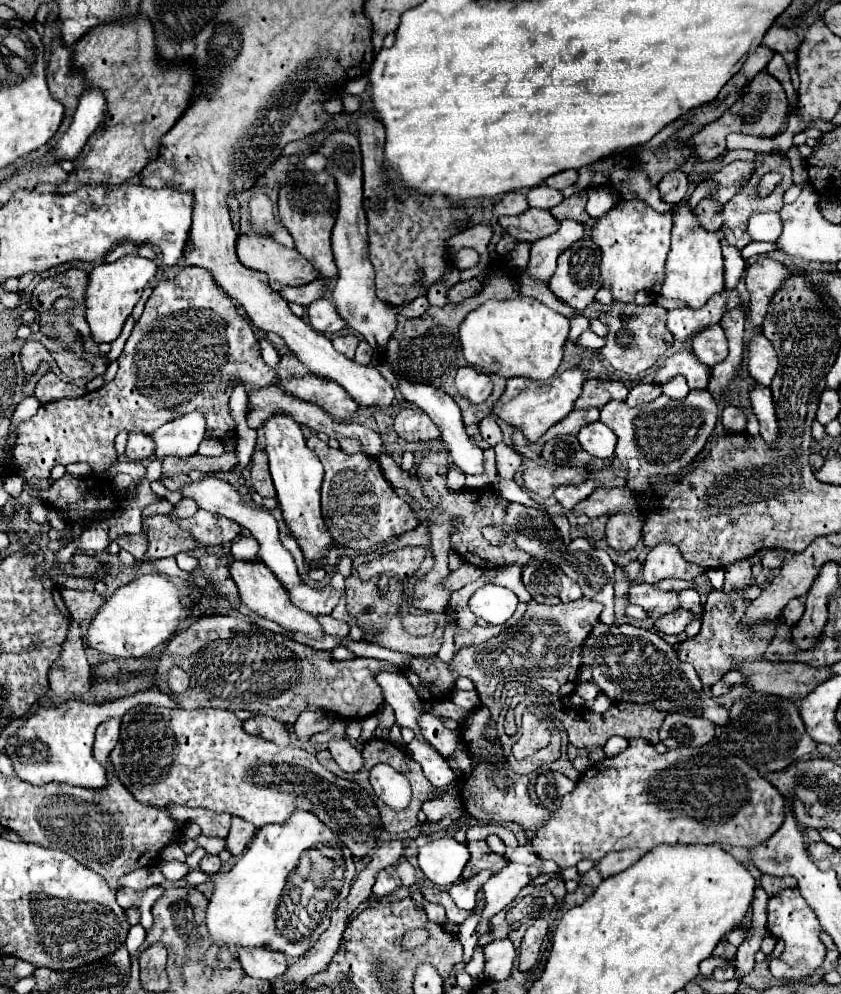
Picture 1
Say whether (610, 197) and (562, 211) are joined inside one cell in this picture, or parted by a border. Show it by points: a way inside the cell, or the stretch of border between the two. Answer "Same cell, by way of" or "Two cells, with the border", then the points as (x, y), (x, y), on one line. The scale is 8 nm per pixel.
Two cells, with the border (586, 192), (588, 197), (588, 201), (586, 204), (586, 212), (591, 217)

